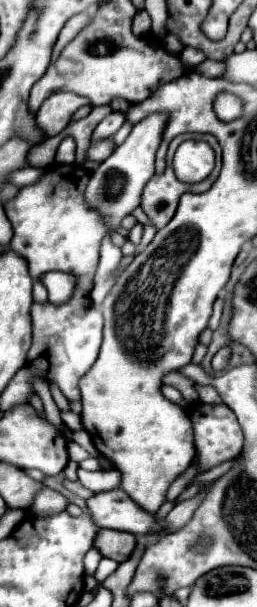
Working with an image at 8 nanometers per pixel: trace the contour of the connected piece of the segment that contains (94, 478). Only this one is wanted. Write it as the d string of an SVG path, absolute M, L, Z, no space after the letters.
M78 468L77 471L78 480L84 488L92 490L94 494L98 492L108 492L108 490L114 490L118 488L120 484L120 472L118 470L106 470L106 472L86 472L82 468Z

